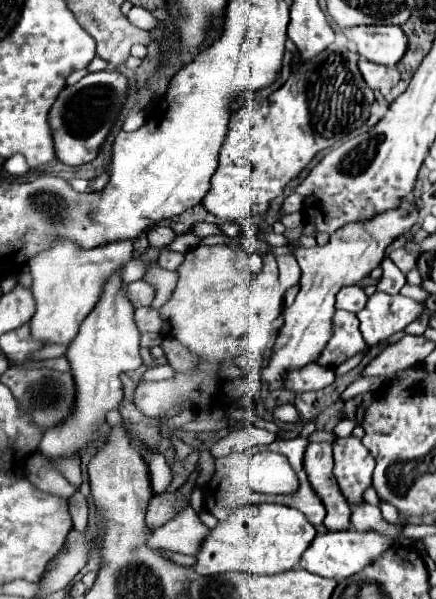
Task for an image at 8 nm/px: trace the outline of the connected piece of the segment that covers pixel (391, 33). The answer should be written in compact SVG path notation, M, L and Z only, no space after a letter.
M373 24L373 26L353 26L341 30L349 42L355 42L357 54L369 58L375 64L395 66L407 50L405 32L399 26Z

